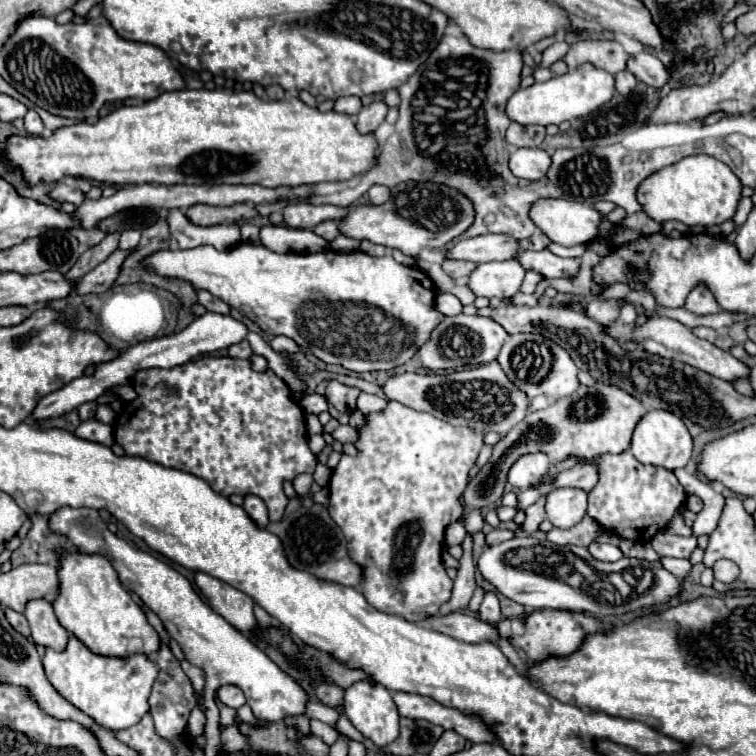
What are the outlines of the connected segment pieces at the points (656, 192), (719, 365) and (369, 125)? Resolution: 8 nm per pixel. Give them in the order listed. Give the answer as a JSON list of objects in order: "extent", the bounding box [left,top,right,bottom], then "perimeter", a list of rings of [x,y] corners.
[{"extent":[637,156,741,226],"perimeter":[[[687,156],[677,164],[661,168],[647,176],[637,188],[637,200],[643,212],[655,222],[679,220],[687,226],[713,226],[733,218],[741,198],[741,182],[727,164],[713,156]]]},{"extent":[605,304,749,382],"perimeter":[[[625,304],[619,312],[619,316],[615,318],[613,324],[605,326],[605,332],[609,332],[609,336],[613,336],[613,340],[617,340],[619,344],[625,344],[625,342],[637,342],[639,348],[643,348],[645,352],[651,352],[651,354],[657,354],[661,358],[669,358],[669,360],[681,360],[697,370],[703,370],[711,376],[717,376],[721,380],[727,380],[727,382],[733,382],[737,378],[745,378],[749,376],[749,368],[735,360],[729,352],[709,344],[707,340],[701,340],[697,338],[691,328],[683,326],[681,322],[677,320],[671,320],[671,318],[653,318],[649,320],[649,324],[641,324],[641,328],[633,328],[633,320],[637,320],[637,314],[635,314],[635,306],[633,304]]]},{"extent":[355,102,387,134],"perimeter":[[[373,102],[369,106],[363,106],[363,110],[357,114],[355,126],[361,134],[371,134],[385,120],[385,116],[387,116],[387,106],[383,102]]]}]

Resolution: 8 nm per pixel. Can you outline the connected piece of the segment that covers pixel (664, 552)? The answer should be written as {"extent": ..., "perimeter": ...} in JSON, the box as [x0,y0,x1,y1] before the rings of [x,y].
{"extent":[651,532,697,558],"perimeter":[[[659,532],[651,538],[651,546],[659,556],[673,556],[673,558],[689,558],[691,552],[697,548],[697,538],[689,536],[675,536],[669,532]]]}

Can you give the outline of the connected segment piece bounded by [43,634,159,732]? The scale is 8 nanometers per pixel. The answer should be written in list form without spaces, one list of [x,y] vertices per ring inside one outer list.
[[[73,634],[69,636],[69,644],[63,652],[55,652],[51,648],[45,652],[43,666],[47,680],[67,702],[113,732],[131,728],[141,720],[141,716],[149,712],[147,698],[159,672],[155,662],[147,654],[133,654],[125,658],[99,656]]]

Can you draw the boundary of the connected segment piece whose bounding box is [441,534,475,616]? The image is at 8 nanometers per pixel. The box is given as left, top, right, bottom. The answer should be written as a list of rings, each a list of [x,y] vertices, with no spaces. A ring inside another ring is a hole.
[[[467,534],[463,544],[463,556],[459,560],[459,572],[453,586],[453,596],[449,602],[441,606],[441,614],[447,616],[451,612],[461,612],[467,608],[473,592],[475,592],[475,562],[473,562],[473,536]]]

